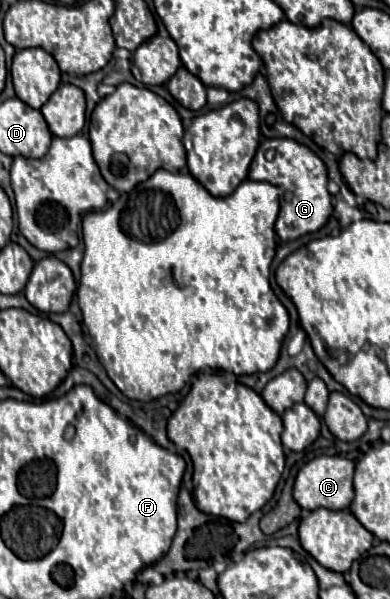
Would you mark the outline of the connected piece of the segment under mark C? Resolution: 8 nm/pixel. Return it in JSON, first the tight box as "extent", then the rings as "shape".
{"extent":[294,456,354,510],"shape":[[[318,456],[310,460],[296,476],[294,482],[294,500],[304,510],[316,510],[316,508],[328,508],[328,510],[344,510],[350,506],[354,498],[352,488],[352,474],[354,474],[354,462],[346,460],[342,456]]]}

